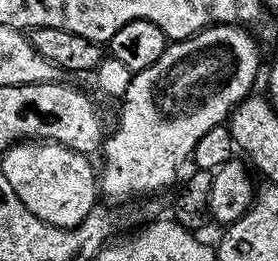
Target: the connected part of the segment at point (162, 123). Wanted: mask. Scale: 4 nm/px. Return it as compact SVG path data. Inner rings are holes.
M207 26L183 42L171 41L154 64L135 73L120 98L122 115L118 118L118 127L114 135L111 138L109 135L104 142L106 163L102 170L100 166L101 193L105 197L107 194L110 198L134 200L139 196L157 195L162 192L158 190L165 186L173 187L179 177L178 169L193 155L196 140L200 140L208 128L223 125L235 106L251 95L253 90L250 89L258 78L257 45L259 43L249 29L241 26Z

